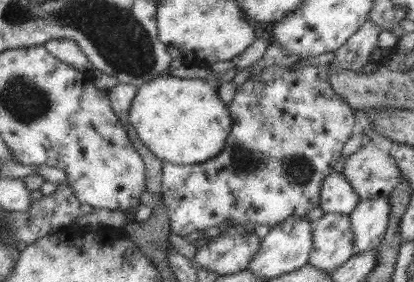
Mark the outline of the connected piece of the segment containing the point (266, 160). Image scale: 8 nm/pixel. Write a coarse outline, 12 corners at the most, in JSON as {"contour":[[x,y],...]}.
{"contour":[[328,66],[238,86],[218,156],[163,162],[184,237],[324,216],[358,127]]}

